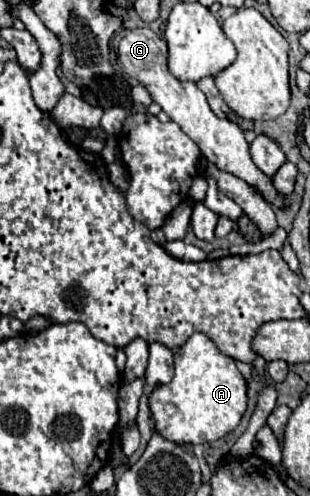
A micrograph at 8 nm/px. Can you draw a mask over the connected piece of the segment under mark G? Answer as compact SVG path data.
M149 27L123 29L121 39L119 39L119 47L117 47L117 61L129 77L137 79L149 91L151 99L161 105L161 109L169 115L169 119L175 121L197 143L197 147L201 149L205 159L213 161L219 169L241 177L251 187L259 189L259 193L263 195L265 201L279 205L279 207L285 207L285 197L281 197L273 189L273 183L253 165L251 155L249 155L249 143L245 141L241 127L237 127L229 119L213 117L213 111L209 109L203 91L195 83L177 81L169 73L169 69L167 69L167 43L163 37L159 37Z

